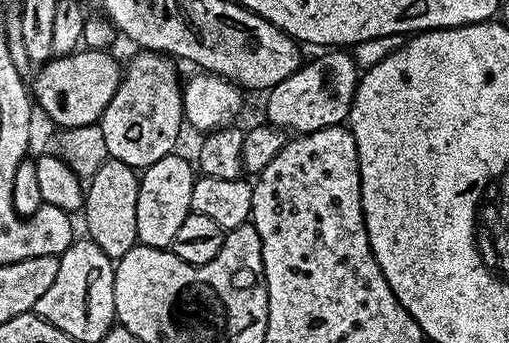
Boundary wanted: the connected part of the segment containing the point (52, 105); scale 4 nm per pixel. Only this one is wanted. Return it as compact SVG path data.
M78 48L72 54L54 56L40 67L37 79L31 82L31 94L36 105L57 125L92 126L100 123L101 114L111 104L115 88L119 88L123 73L122 63L112 58L109 50Z

